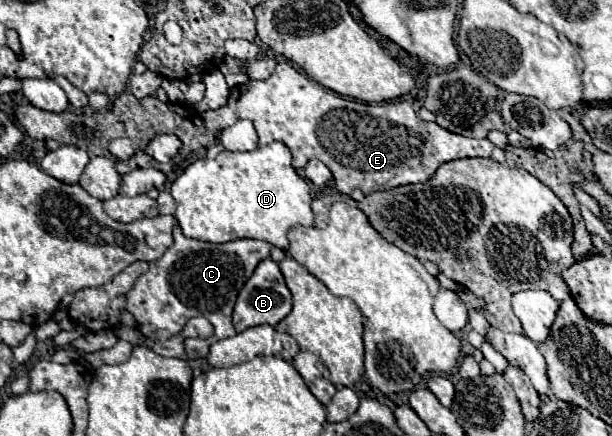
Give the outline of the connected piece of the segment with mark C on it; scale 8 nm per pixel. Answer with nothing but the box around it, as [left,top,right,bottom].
[126,224,272,360]

